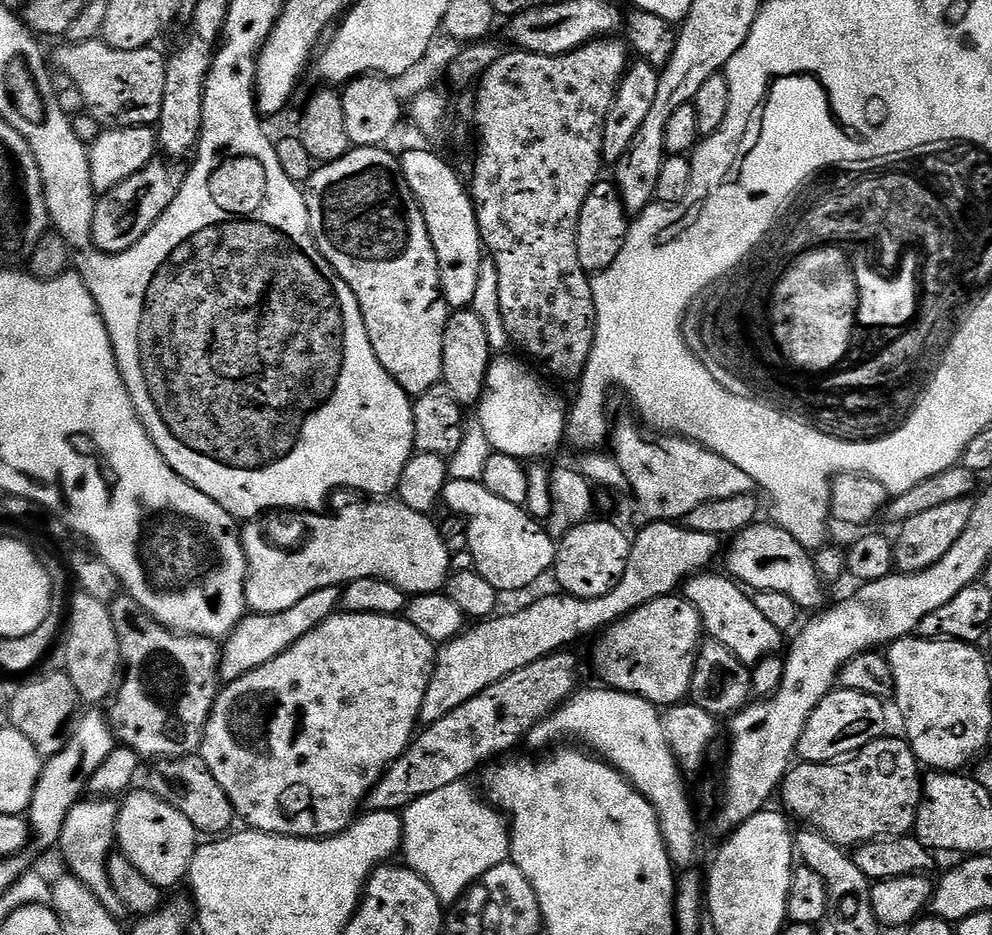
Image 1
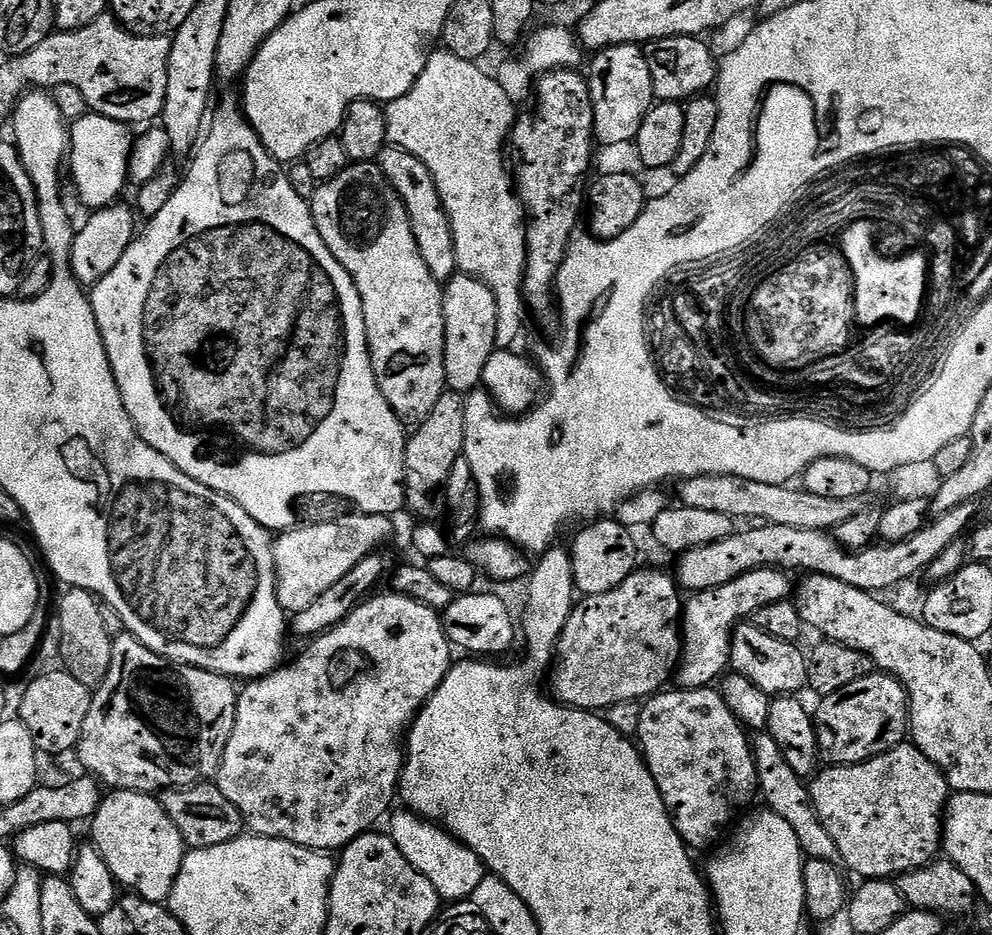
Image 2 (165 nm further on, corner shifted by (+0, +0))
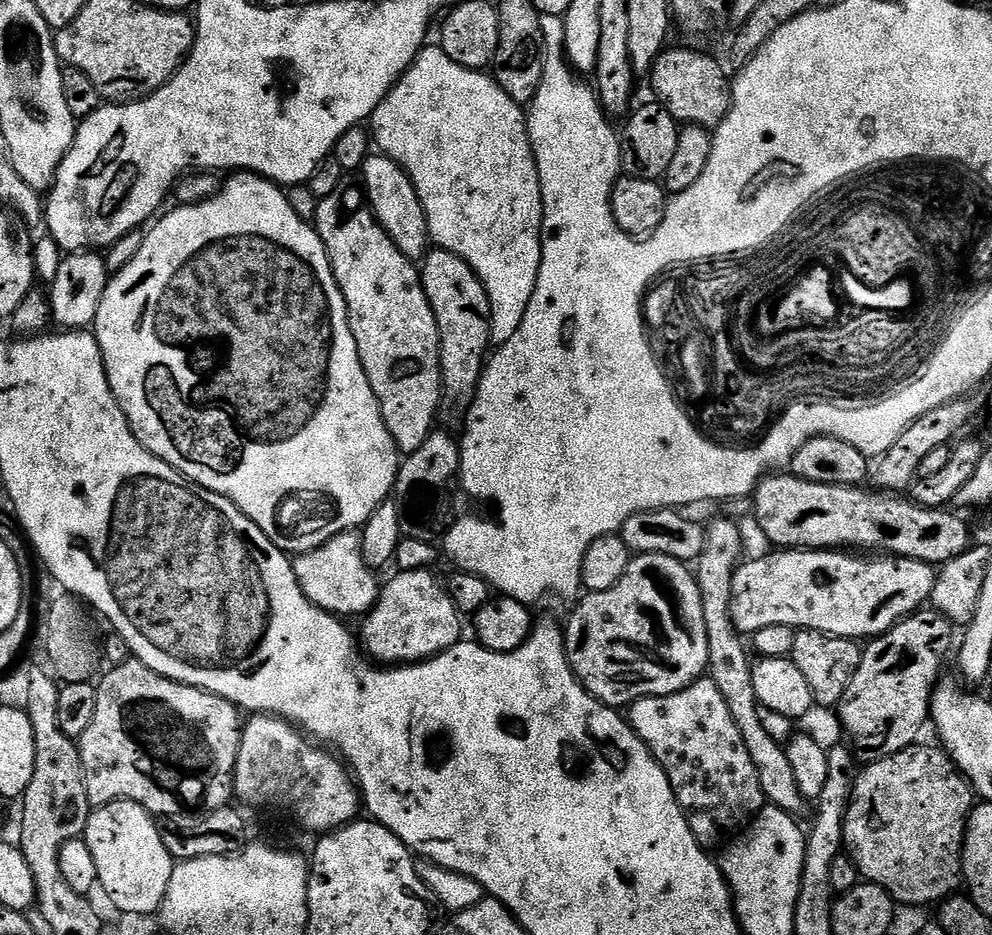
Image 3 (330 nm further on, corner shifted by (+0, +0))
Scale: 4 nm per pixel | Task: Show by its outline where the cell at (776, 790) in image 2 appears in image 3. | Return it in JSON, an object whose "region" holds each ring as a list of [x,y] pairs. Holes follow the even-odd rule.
{"region":[[[735,519],[707,521],[704,534],[704,549],[700,559],[695,561],[694,575],[698,582],[698,590],[702,594],[702,618],[706,621],[706,638],[708,639],[707,679],[718,686],[722,698],[726,698],[726,706],[730,706],[730,714],[734,718],[734,726],[742,733],[742,742],[746,742],[746,750],[750,750],[750,758],[758,770],[758,782],[762,782],[762,794],[771,807],[781,808],[797,818],[809,815],[810,801],[798,790],[798,781],[794,779],[794,769],[790,766],[790,758],[784,753],[785,745],[779,744],[766,729],[762,727],[760,704],[754,694],[754,674],[752,673],[753,657],[745,637],[737,630],[732,621],[732,591],[734,590],[734,574],[741,563],[740,551],[744,548],[744,540],[740,537],[740,528]]]}

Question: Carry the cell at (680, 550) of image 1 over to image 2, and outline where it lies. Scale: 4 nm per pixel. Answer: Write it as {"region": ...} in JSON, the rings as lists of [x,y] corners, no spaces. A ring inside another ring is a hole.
{"region":[[[975,503],[954,506],[954,510],[939,513],[921,532],[914,534],[914,538],[893,544],[877,542],[860,552],[847,552],[845,548],[838,546],[831,532],[798,530],[795,526],[761,523],[759,526],[745,527],[748,528],[745,532],[733,531],[732,536],[722,542],[692,548],[683,553],[679,557],[680,565],[674,571],[674,576],[681,589],[689,588],[687,591],[695,594],[714,586],[726,586],[726,582],[734,582],[734,578],[755,568],[801,568],[801,573],[804,574],[826,574],[830,578],[838,578],[838,582],[846,582],[846,586],[858,586],[858,590],[884,594],[887,588],[896,588],[919,572],[920,575],[927,573],[934,558],[938,558],[938,554],[942,554],[946,546],[957,543],[961,539],[960,535],[964,531],[965,535],[973,527],[976,507]]]}

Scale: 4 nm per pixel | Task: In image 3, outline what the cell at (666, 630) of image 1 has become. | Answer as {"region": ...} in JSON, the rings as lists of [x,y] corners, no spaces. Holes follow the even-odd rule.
{"region":[[[772,550],[769,556],[745,559],[734,574],[734,626],[748,638],[766,626],[790,626],[805,632],[827,632],[830,636],[860,642],[865,638],[883,636],[931,601],[937,573],[933,565],[903,558],[859,560],[856,556],[859,555],[844,550]]]}

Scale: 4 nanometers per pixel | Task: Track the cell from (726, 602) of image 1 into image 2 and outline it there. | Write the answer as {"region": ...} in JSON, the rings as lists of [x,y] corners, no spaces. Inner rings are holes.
{"region":[[[741,622],[736,625],[736,632],[732,636],[730,664],[735,675],[750,678],[750,682],[754,682],[758,690],[767,692],[769,697],[800,694],[808,688],[808,662],[805,653],[800,653],[796,647],[791,640],[770,638],[770,634],[758,630],[754,623]]]}

